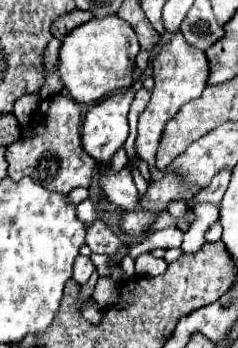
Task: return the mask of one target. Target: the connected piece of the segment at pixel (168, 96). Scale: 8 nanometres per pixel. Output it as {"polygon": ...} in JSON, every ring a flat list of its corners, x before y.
{"polygon":[[177,32,171,38,171,42,165,44,159,50,159,54,153,58,155,86,151,90,151,100,149,100,147,108,139,116,139,130,137,130,137,142,135,142,135,150,137,150,139,158,151,166,151,178,153,180,159,180,167,172,167,170,159,172,155,168,155,152,159,148,159,138,161,138,161,132,163,132,167,120,173,118,185,102,201,96,201,92,205,90,205,84,207,84,207,76,209,76,209,64,207,64,205,52,191,48,183,40,181,32]]}

